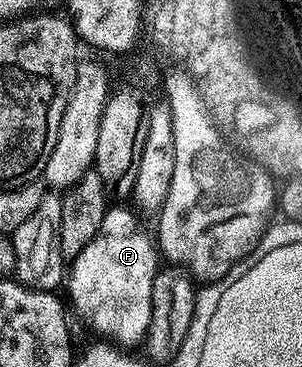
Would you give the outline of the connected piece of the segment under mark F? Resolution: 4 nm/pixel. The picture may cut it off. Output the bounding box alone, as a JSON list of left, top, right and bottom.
[68,207,160,350]

